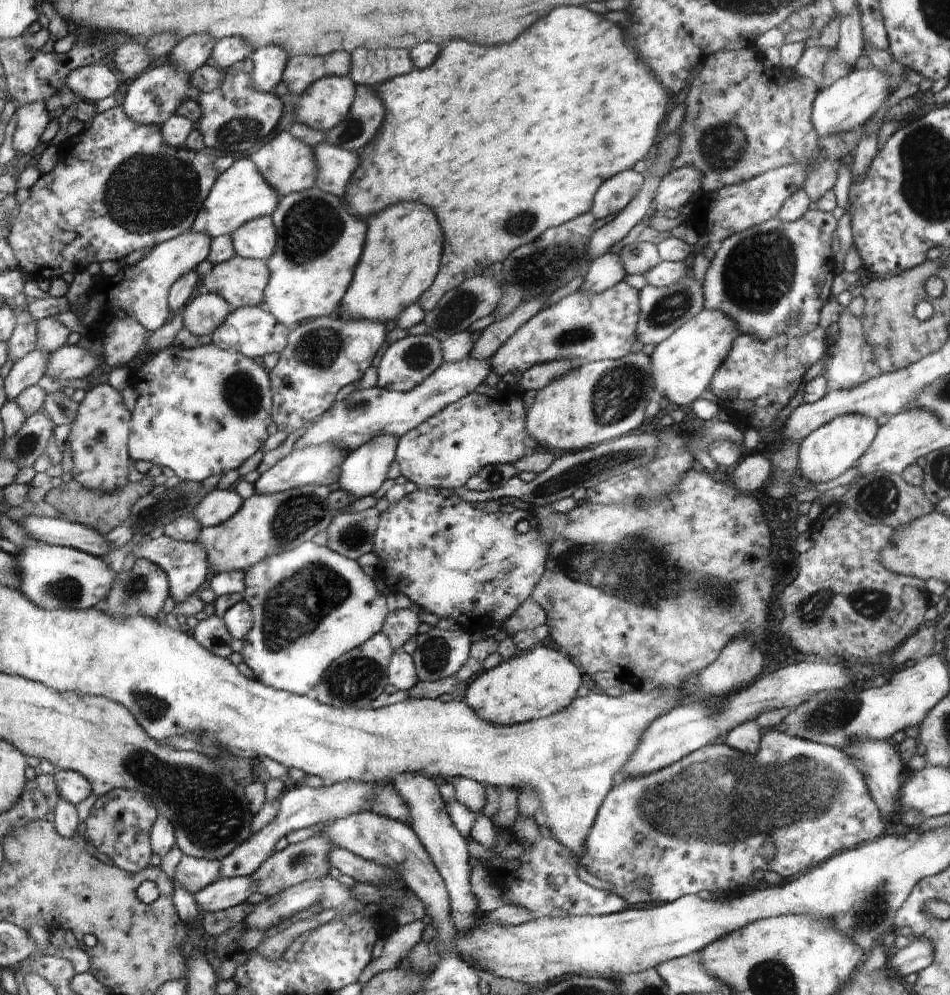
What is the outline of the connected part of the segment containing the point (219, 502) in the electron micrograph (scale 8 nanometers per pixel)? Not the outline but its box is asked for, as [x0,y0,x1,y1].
[192,487,242,528]

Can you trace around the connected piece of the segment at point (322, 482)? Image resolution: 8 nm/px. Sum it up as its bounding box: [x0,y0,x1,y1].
[253,445,346,493]

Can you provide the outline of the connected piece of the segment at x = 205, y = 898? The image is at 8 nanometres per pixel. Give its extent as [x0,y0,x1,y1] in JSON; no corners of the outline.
[193,877,256,913]

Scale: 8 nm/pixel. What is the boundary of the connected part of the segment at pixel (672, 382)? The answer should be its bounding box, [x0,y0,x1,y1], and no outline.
[649,308,738,408]

